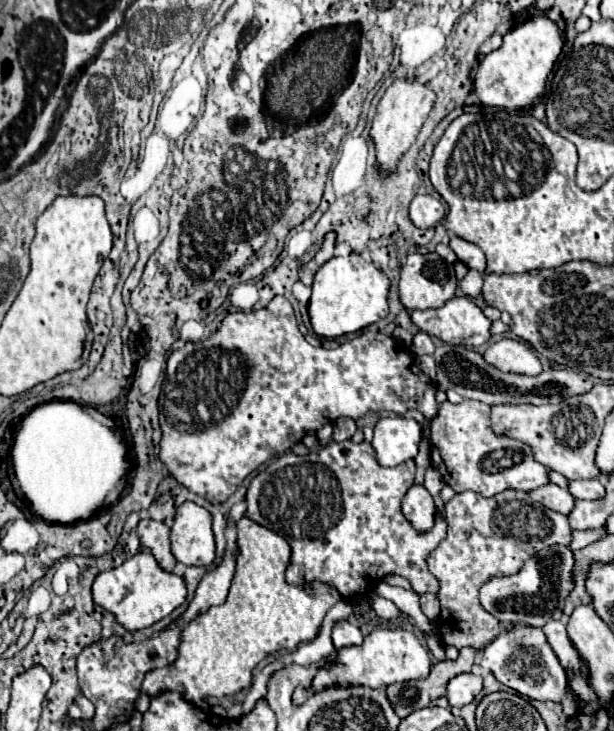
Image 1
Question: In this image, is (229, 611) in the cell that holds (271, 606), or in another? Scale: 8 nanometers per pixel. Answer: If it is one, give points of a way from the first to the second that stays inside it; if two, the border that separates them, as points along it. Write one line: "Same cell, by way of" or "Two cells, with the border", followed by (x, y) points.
Same cell, by way of (259, 618)

